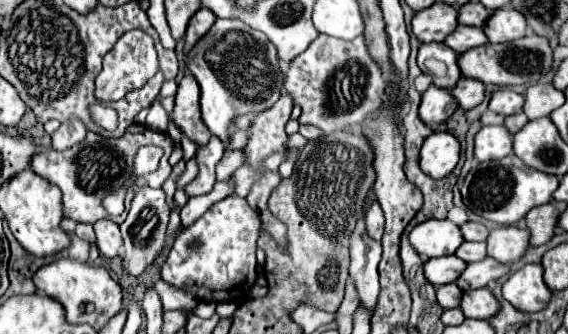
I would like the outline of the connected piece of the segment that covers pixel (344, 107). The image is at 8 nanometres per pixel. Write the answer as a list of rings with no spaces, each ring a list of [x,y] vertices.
[[[318,36],[290,62],[284,88],[290,90],[294,104],[302,108],[300,124],[312,124],[324,134],[332,134],[346,126],[362,126],[366,116],[382,106],[386,82],[380,64],[368,52],[364,36],[352,42],[320,42]]]

